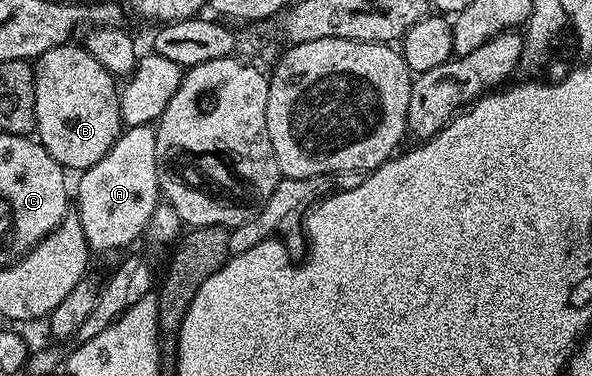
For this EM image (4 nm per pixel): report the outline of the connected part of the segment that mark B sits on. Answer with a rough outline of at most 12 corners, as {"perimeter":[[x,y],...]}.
{"perimeter":[[80,44],[35,61],[36,140],[89,169],[123,132],[114,74]]}

